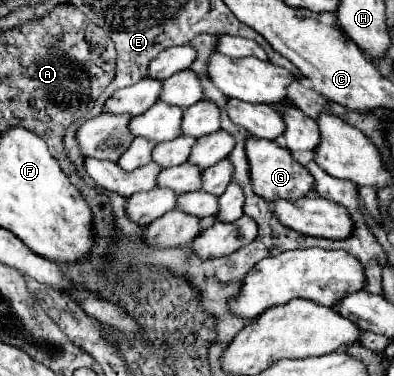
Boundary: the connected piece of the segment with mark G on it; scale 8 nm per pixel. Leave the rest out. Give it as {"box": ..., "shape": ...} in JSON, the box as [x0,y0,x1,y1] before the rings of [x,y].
{"box":[247,138,315,202],"shape":[[[249,138],[247,140],[247,158],[251,166],[251,180],[253,180],[253,190],[259,194],[263,200],[273,202],[273,200],[289,200],[295,202],[299,198],[305,198],[309,192],[315,188],[315,178],[311,172],[299,164],[287,148],[281,148],[277,142],[269,140],[259,140],[259,138]]]}

